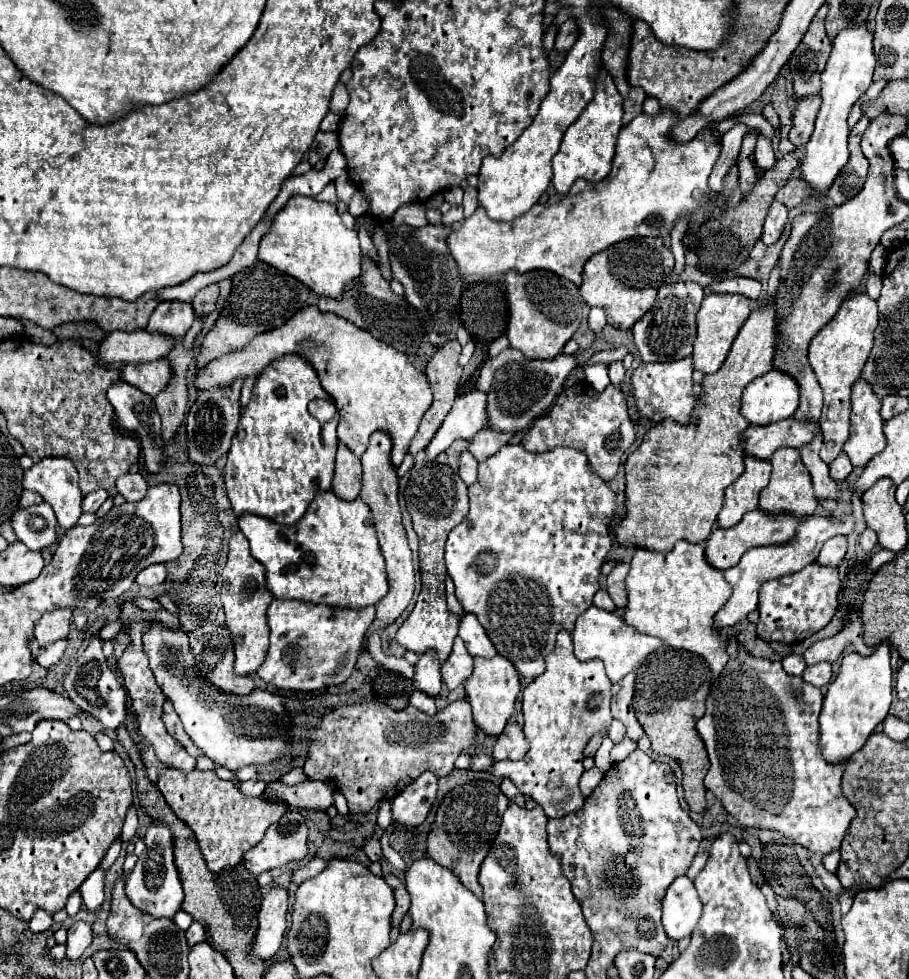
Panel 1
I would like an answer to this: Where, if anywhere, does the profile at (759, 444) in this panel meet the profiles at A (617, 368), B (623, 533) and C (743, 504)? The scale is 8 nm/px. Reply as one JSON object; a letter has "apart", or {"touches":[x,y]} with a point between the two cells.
{"A":"apart","B":{"touches":[742,441]},"C":{"touches":[757,458]}}

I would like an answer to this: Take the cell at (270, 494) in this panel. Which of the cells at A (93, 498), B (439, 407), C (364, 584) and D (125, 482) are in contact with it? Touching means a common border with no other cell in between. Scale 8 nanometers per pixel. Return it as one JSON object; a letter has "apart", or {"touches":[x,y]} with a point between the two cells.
{"A":"apart","B":"apart","C":{"touches":[284,524]},"D":"apart"}

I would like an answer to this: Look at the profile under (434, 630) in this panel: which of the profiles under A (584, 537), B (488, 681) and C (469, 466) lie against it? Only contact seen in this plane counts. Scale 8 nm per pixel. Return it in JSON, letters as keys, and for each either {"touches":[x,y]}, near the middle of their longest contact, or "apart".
{"A":{"touches":[453,528]},"B":"apart","C":{"touches":[461,479]}}

